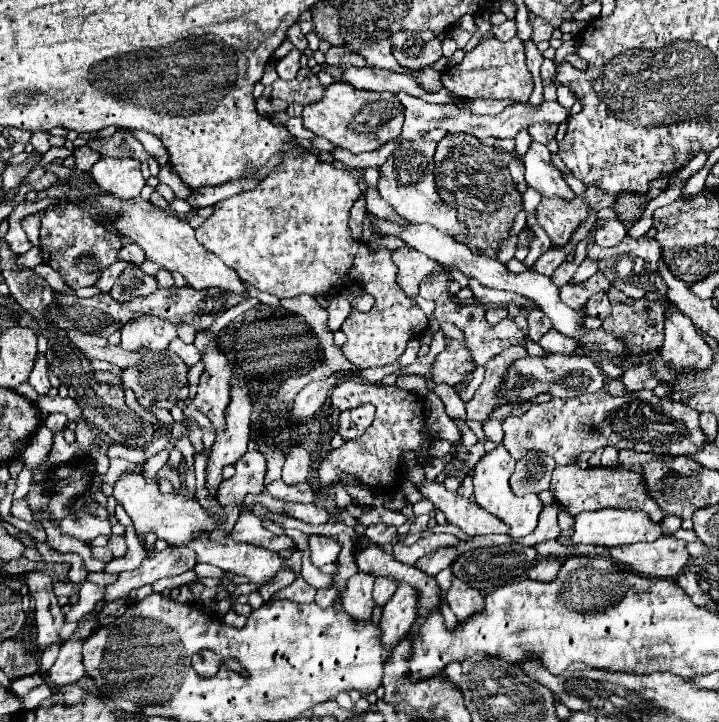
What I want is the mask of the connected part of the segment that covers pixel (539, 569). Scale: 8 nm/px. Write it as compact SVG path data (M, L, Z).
M538 558L538 564L534 564L528 570L528 578L536 582L554 582L558 570L560 570L560 562L556 558Z

